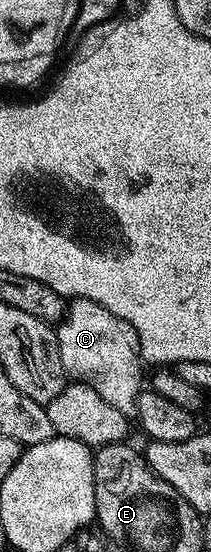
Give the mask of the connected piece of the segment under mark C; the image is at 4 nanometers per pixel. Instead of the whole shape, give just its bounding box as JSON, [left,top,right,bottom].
[54,298,145,415]

